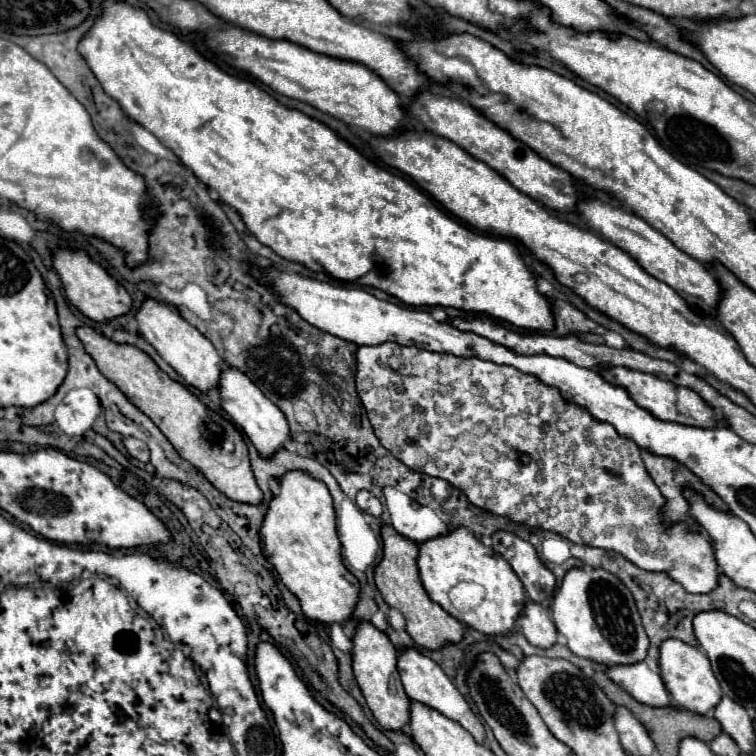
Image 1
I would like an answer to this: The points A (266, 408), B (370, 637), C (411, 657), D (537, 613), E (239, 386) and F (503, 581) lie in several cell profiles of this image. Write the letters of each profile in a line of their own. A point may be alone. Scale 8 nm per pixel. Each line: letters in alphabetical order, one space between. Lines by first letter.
A E
B
C
D
F

